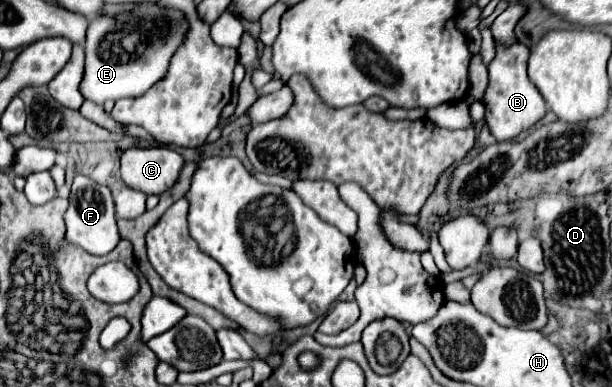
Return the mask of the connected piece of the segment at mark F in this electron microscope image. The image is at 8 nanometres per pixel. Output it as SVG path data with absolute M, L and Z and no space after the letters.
M76 175L72 183L70 193L70 207L64 215L66 221L66 237L64 241L70 245L78 245L90 255L108 255L116 243L120 241L118 229L116 229L116 213L114 213L114 201L110 195L110 189L104 185L98 185L86 175Z

